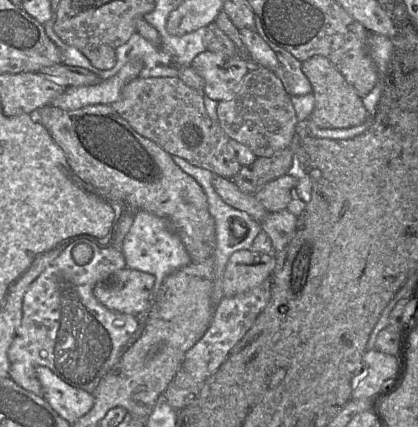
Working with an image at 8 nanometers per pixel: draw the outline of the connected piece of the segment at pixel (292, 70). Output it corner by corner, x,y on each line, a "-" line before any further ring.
255,16
255,31
276,54
279,65
274,69
274,74
281,80
289,96
303,96
312,93
312,85
302,71
302,62
266,36
257,16

